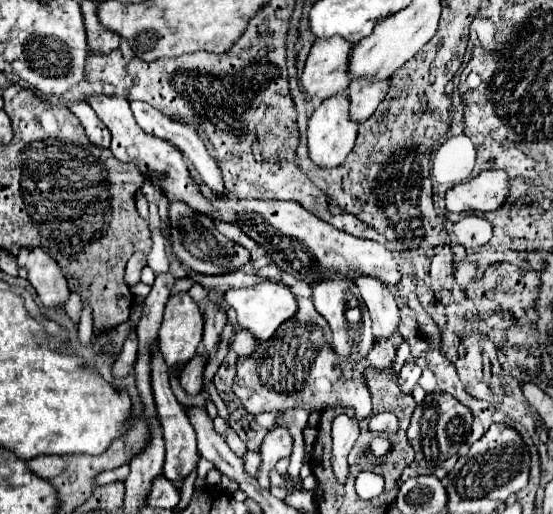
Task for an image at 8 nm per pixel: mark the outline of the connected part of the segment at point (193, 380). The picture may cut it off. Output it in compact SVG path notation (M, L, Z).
M196 355L192 359L192 363L186 363L186 367L182 367L180 373L180 385L188 395L198 395L202 391L202 369L204 369L206 361Z

